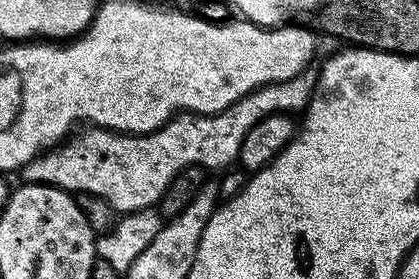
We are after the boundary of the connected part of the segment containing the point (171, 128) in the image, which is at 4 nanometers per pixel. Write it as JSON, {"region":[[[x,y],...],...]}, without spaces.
{"region":[[[307,69],[282,83],[267,83],[214,115],[179,113],[159,130],[145,135],[115,133],[91,126],[79,139],[71,138],[41,162],[29,164],[24,179],[28,183],[48,183],[74,193],[99,195],[118,213],[144,211],[161,200],[171,181],[183,171],[193,167],[229,168],[237,160],[244,133],[248,133],[252,125],[269,115],[305,110],[317,85],[318,71]]]}

